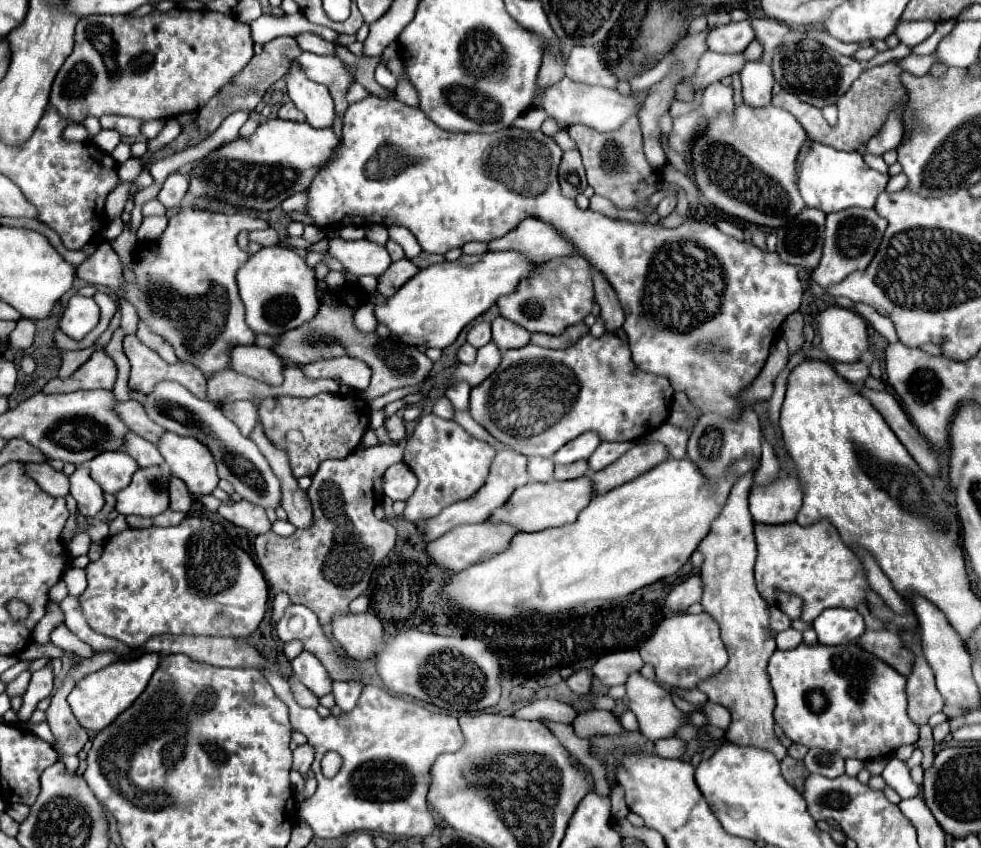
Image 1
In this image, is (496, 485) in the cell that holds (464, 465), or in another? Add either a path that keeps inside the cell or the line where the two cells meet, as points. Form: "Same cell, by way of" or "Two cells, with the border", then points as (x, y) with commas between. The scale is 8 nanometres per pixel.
Two cells, with the border (416, 524), (419, 521), (436, 517), (439, 513), (442, 513), (445, 507), (453, 503), (473, 497), (485, 485), (496, 452)

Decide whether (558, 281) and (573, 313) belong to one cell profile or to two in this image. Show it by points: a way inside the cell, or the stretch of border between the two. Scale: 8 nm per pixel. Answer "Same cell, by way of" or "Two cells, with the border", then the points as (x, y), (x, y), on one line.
Same cell, by way of (560, 310)

